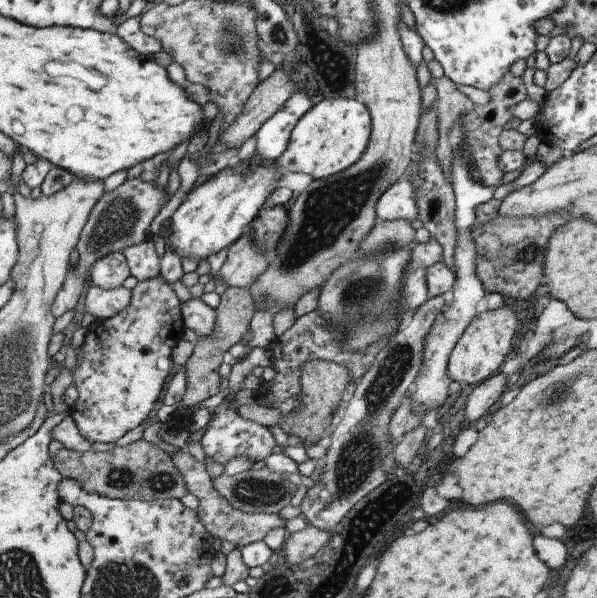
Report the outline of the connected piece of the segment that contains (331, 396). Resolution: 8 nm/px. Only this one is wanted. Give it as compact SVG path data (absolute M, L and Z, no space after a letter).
M308 360L304 363L300 364L299 367L299 377L298 382L301 387L301 399L297 400L299 405L292 410L291 415L282 419L280 417L277 409L270 409L268 414L264 412L264 409L261 410L261 405L258 404L246 404L238 407L237 412L247 420L252 420L256 423L264 423L265 421L276 423L280 422L280 427L284 431L284 433L288 437L292 437L293 442L294 439L298 441L297 445L302 445L303 447L307 447L308 445L316 444L316 443L325 443L328 439L328 435L333 426L330 425L332 419L332 413L338 409L338 405L340 405L340 401L345 397L345 391L349 389L349 373L338 364L334 362L329 362L328 360Z

